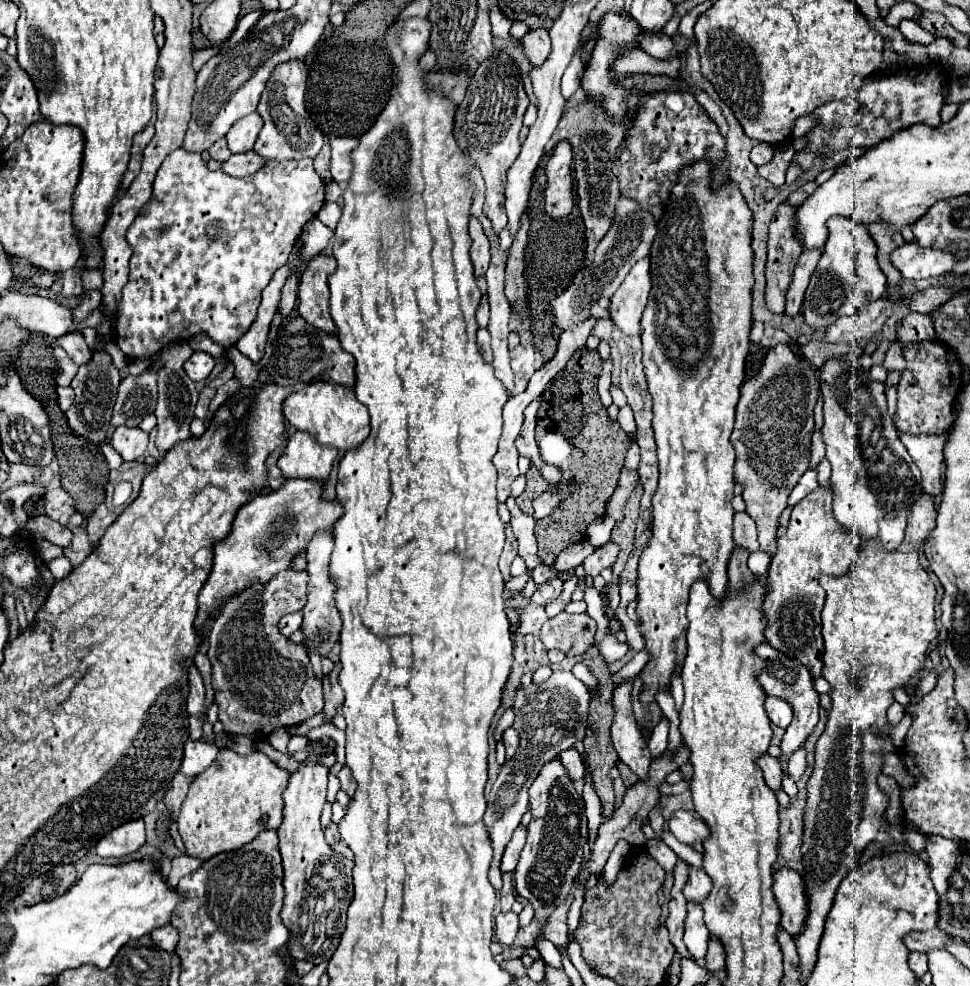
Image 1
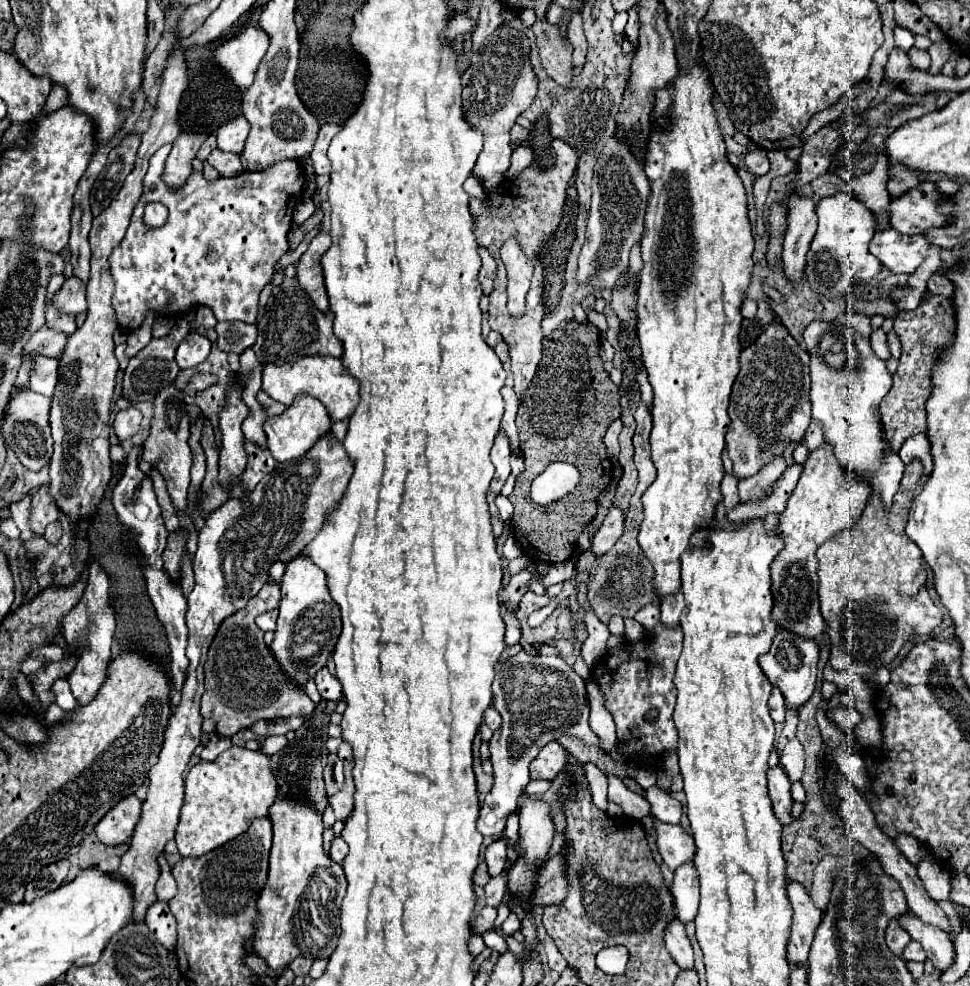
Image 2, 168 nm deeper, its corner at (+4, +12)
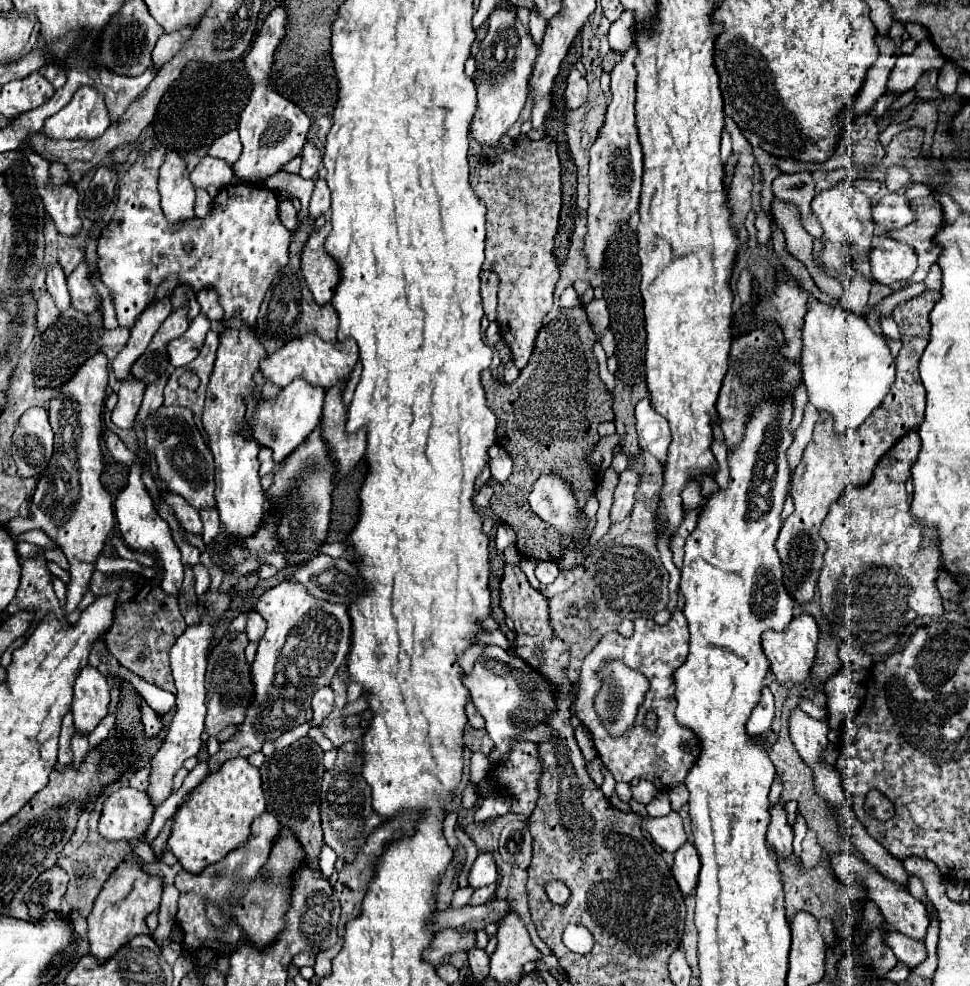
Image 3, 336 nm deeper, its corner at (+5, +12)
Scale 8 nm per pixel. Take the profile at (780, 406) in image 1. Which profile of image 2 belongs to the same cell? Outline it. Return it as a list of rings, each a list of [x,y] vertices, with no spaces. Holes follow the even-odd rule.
[[[770,322],[760,338],[742,350],[740,374],[730,396],[730,428],[726,448],[734,462],[738,480],[758,474],[776,456],[782,456],[786,446],[804,440],[810,426],[810,356],[788,334],[780,322]]]

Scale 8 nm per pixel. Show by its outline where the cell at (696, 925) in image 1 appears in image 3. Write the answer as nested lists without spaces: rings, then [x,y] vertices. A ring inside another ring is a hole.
[[[685,842],[685,846],[675,852],[675,862],[671,870],[681,892],[687,896],[695,888],[699,876],[699,854],[691,842]]]

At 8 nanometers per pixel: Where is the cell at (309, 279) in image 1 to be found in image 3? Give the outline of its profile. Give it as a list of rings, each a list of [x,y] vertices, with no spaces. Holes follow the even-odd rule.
[[[329,222],[321,226],[317,232],[313,232],[301,256],[303,276],[309,284],[309,290],[315,296],[315,302],[321,306],[331,302],[333,290],[337,288],[337,278],[341,278],[337,274],[337,262],[333,262],[333,258],[329,258],[329,254],[325,254],[325,248],[323,248],[323,240],[327,238],[329,232],[331,232]]]

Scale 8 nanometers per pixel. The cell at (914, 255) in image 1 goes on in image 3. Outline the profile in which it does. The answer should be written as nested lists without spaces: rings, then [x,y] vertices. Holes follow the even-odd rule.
[[[885,238],[879,248],[871,250],[869,264],[873,282],[893,286],[913,276],[917,268],[917,256],[913,254],[913,248],[909,248],[907,244]]]

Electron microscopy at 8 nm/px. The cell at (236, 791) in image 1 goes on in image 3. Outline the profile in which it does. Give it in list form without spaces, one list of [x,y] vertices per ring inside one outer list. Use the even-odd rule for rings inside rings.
[[[233,758],[221,766],[217,774],[211,774],[191,792],[191,798],[181,810],[177,810],[169,848],[177,856],[183,870],[201,874],[205,866],[219,862],[231,850],[243,846],[251,834],[251,822],[265,812],[265,794],[261,788],[261,776],[247,758]]]

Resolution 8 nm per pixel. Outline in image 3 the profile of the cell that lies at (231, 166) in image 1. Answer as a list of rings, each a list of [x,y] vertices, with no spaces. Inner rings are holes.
[[[205,156],[201,158],[201,162],[195,166],[195,170],[191,172],[191,182],[195,188],[207,188],[207,186],[217,186],[217,188],[225,188],[233,182],[235,174],[231,170],[231,166],[223,160]]]

